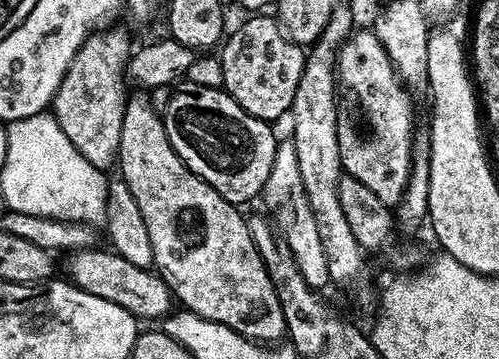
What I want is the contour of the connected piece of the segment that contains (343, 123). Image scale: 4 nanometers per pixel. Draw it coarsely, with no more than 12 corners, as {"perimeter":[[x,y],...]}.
{"perimeter":[[374,32],[337,48],[344,174],[396,205],[413,103]]}

